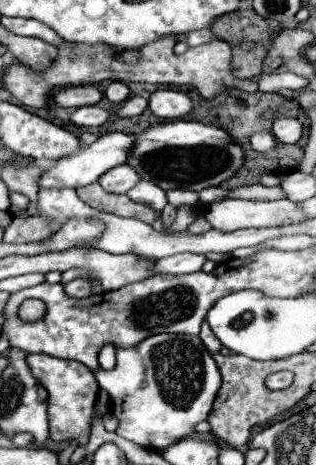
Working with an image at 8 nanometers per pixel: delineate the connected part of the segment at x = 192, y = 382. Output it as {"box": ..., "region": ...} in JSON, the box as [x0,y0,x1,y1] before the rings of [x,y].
{"box":[94,333,220,449],"region":[[[160,333],[160,335],[152,335],[146,337],[146,341],[142,341],[140,345],[134,347],[116,347],[116,365],[114,369],[106,371],[106,369],[98,369],[94,373],[100,389],[108,391],[108,395],[112,397],[112,415],[118,417],[120,425],[116,429],[116,433],[124,439],[134,441],[140,447],[146,449],[166,449],[168,445],[174,445],[182,439],[186,439],[190,433],[194,433],[194,427],[200,421],[206,421],[208,413],[212,411],[212,403],[214,397],[220,389],[220,373],[218,367],[212,359],[212,355],[204,349],[200,337],[196,335],[172,335],[172,333]]]}

